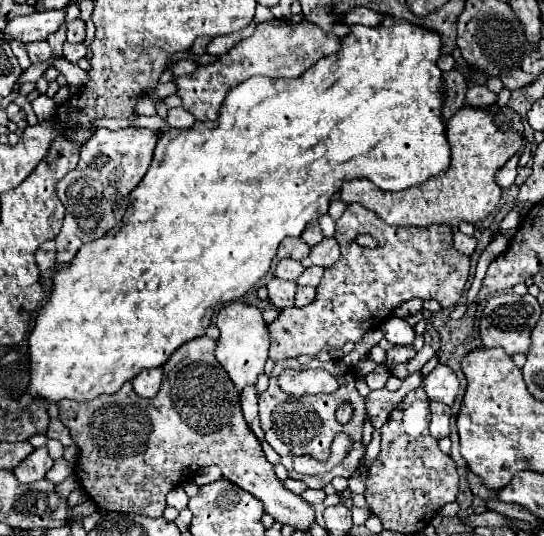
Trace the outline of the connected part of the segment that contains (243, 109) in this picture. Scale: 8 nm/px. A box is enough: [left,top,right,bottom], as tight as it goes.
[22,16,450,402]

